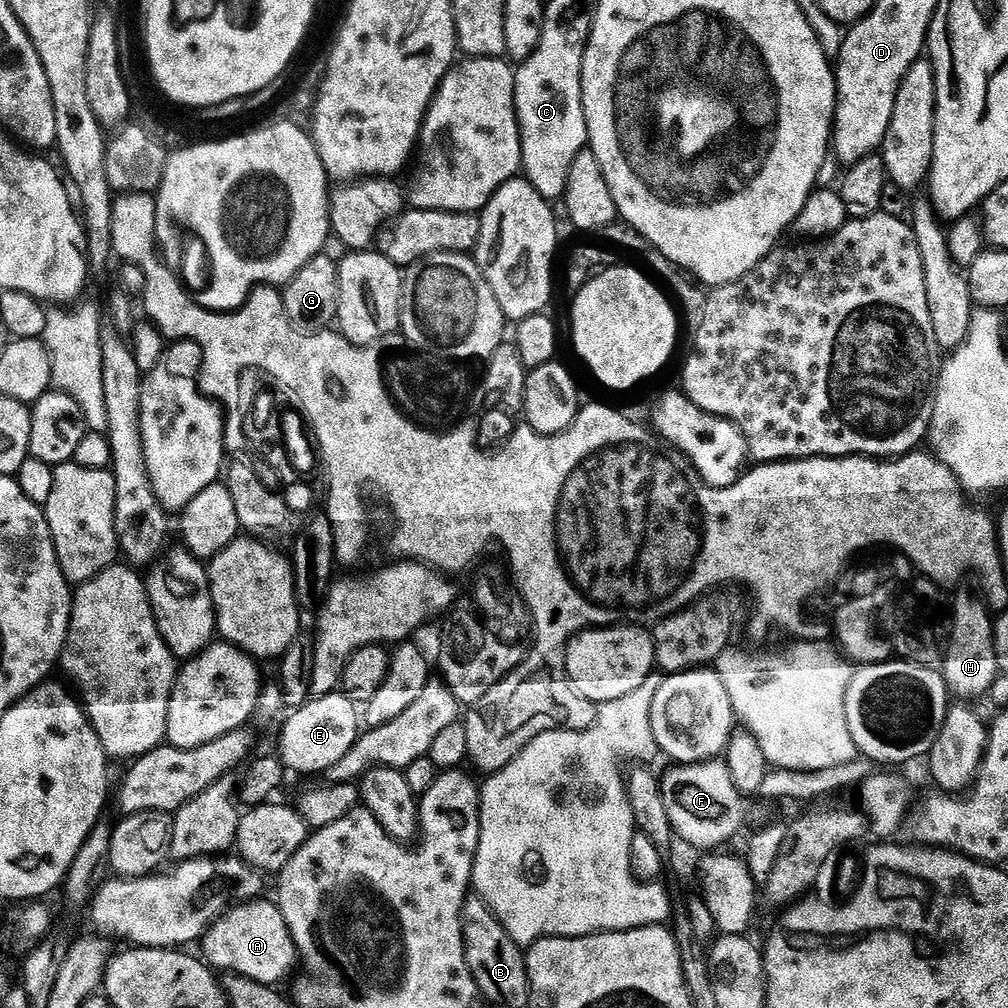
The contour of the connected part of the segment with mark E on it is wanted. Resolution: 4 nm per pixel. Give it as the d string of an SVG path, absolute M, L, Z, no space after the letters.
M334 690L313 697L301 708L293 709L278 734L277 751L281 765L298 774L327 773L330 766L349 753L360 737L362 722L356 708L357 703L347 693Z

